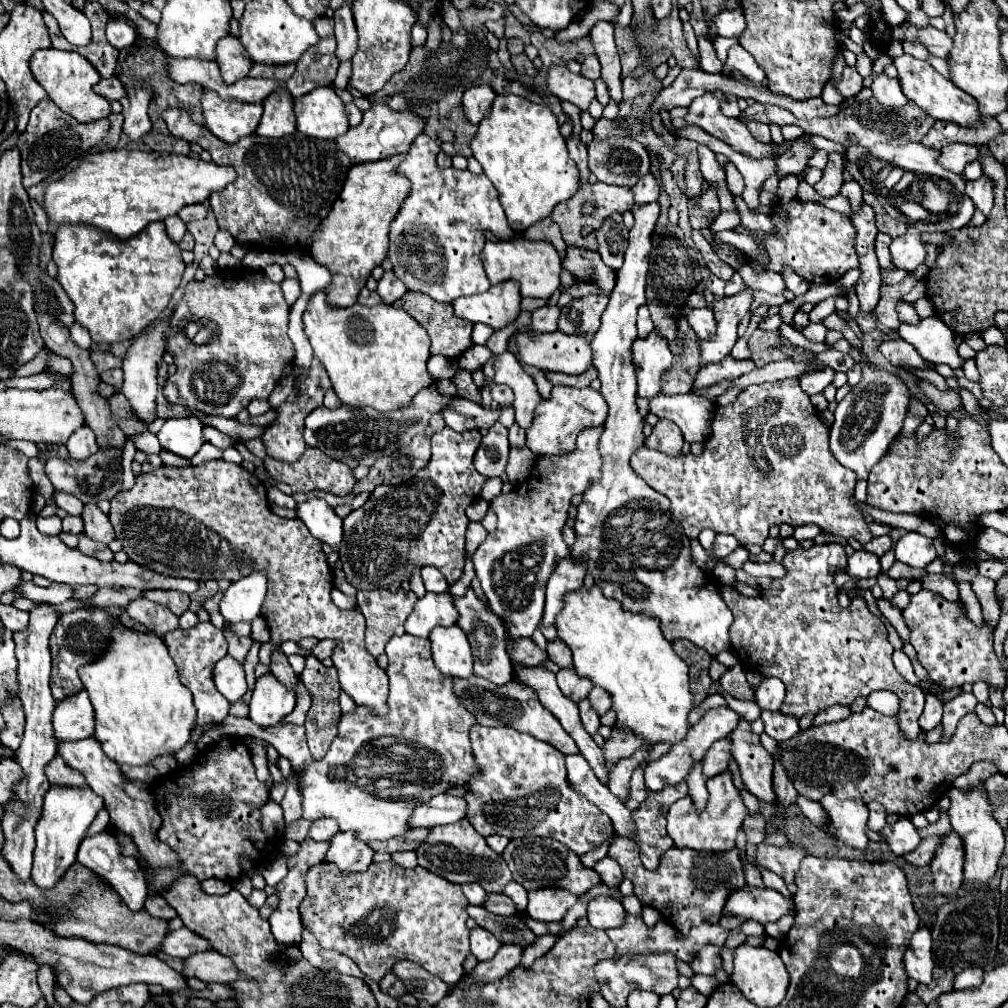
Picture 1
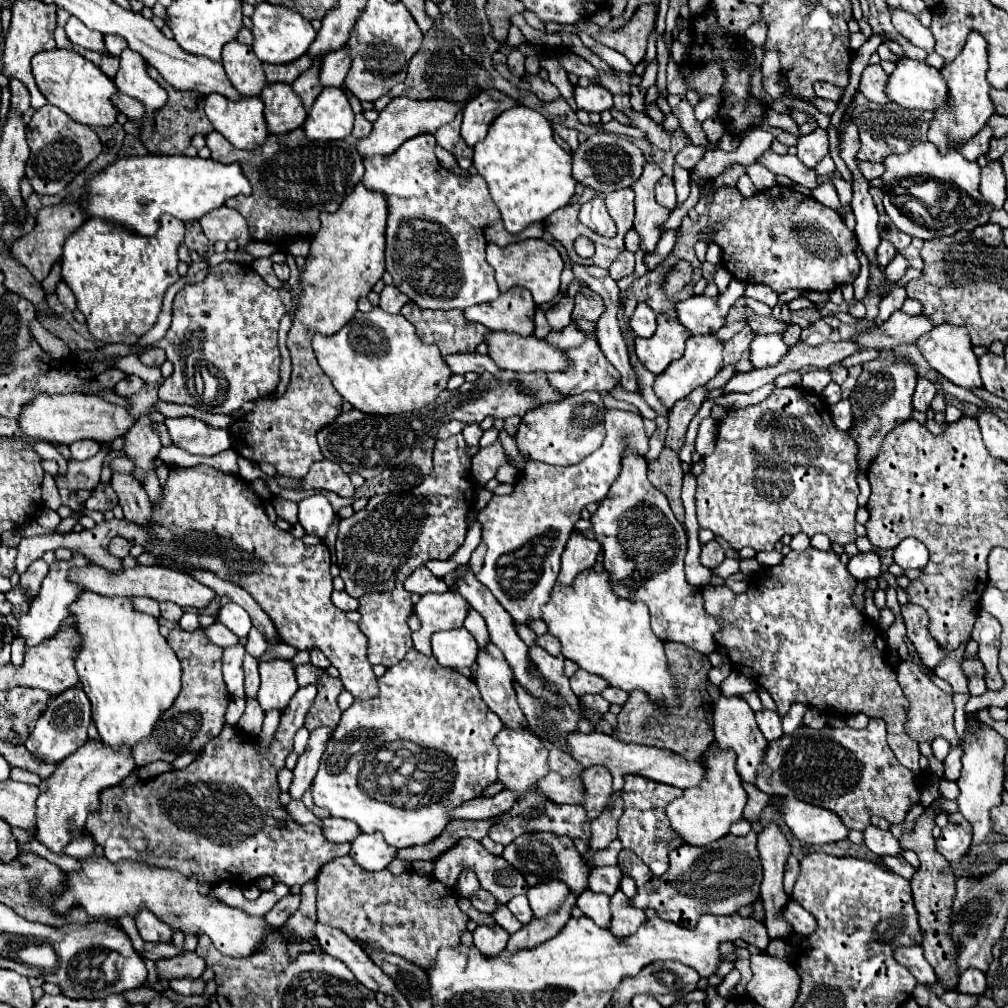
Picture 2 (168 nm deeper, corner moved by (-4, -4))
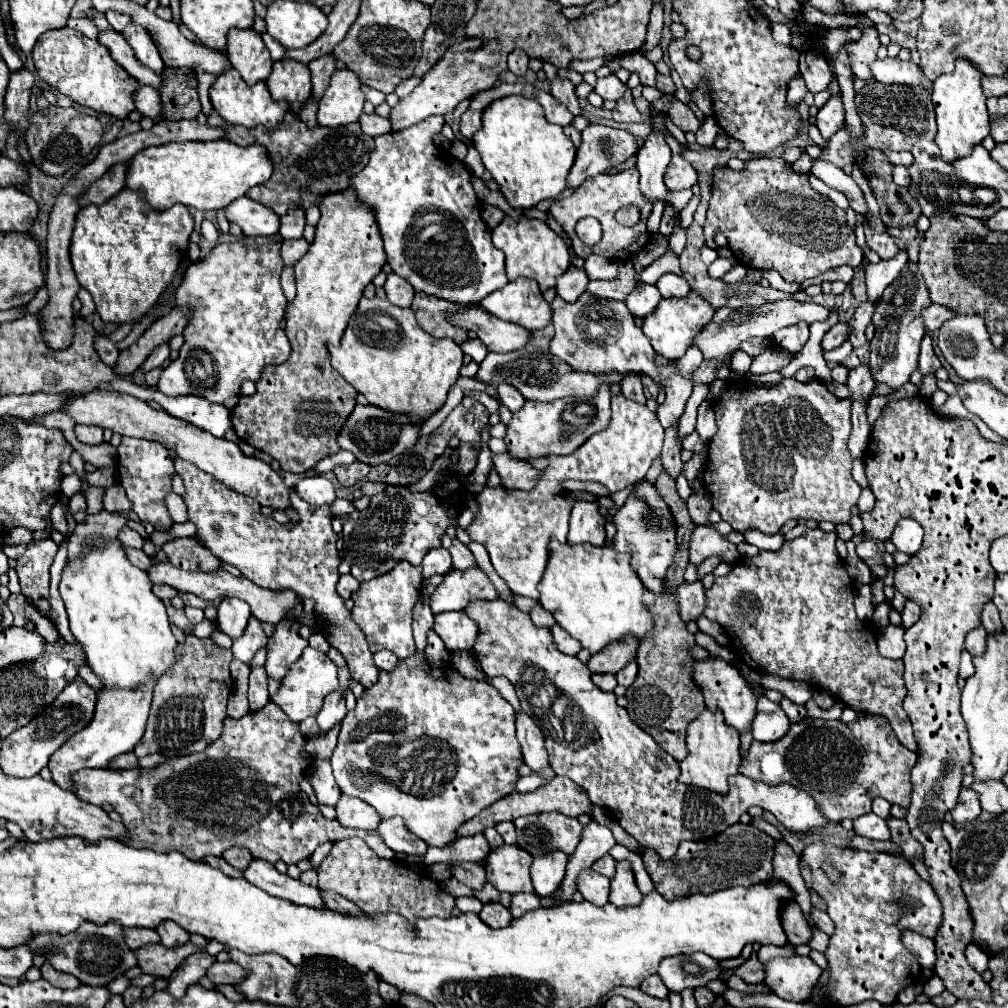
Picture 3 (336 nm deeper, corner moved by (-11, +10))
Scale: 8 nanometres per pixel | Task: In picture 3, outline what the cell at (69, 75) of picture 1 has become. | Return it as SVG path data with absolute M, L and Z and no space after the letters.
M69 26L45 32L43 36L39 36L33 48L33 62L37 74L45 82L49 82L61 94L67 94L73 102L85 108L111 114L115 118L127 118L129 112L135 110L133 92L137 90L139 82L129 76L119 64L115 64L109 50L99 40L89 40Z

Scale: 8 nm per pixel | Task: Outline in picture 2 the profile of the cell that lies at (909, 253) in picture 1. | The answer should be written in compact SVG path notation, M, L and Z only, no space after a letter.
M896 254L892 260L890 260L890 264L886 266L886 270L884 270L884 274L886 274L886 280L888 282L898 282L902 276L904 276L904 272L908 270L908 260L902 256L902 254Z

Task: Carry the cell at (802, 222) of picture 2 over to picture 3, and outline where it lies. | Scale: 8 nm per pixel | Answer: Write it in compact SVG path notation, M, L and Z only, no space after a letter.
M751 158L745 162L743 170L715 166L711 200L703 228L707 240L711 240L717 232L723 232L739 264L757 270L777 270L783 280L795 284L813 280L829 268L837 268L843 264L857 268L863 262L863 252L845 222L845 210L835 206L827 196L815 192L809 184L807 174L795 172L793 166L783 158Z

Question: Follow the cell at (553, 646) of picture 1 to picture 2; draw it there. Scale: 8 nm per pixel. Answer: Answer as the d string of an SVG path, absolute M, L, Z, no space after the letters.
M544 634L544 636L538 636L536 644L540 644L548 654L552 656L560 656L560 650L562 650L562 644L552 636L552 634Z

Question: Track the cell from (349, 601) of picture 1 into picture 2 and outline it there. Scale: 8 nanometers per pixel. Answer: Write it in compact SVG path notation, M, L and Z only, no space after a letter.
M334 592L334 594L332 594L332 602L334 602L340 610L344 610L344 612L348 612L348 610L358 610L358 600L354 600L352 596L348 596L346 592Z

